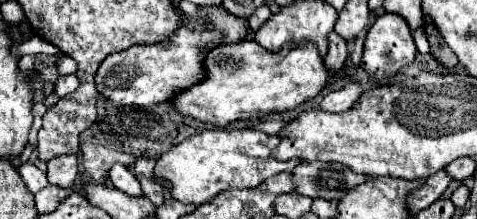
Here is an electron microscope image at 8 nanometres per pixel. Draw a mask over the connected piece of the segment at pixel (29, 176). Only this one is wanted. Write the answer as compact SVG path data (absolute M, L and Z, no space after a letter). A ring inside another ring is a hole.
M24 164L24 166L20 168L20 176L22 176L24 184L28 186L28 190L30 190L32 194L36 194L36 192L40 192L40 190L44 190L44 188L48 186L46 174L44 174L40 168L36 168L34 164Z

